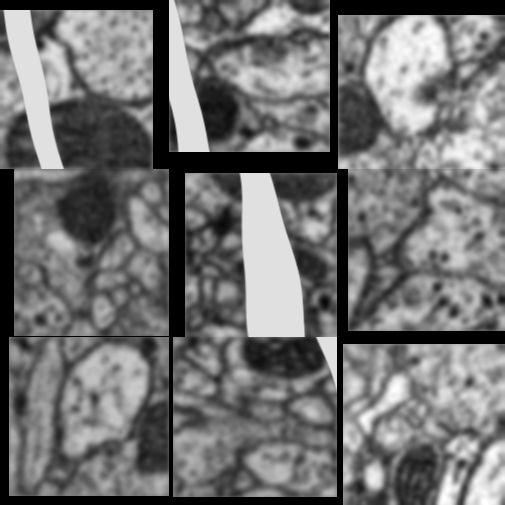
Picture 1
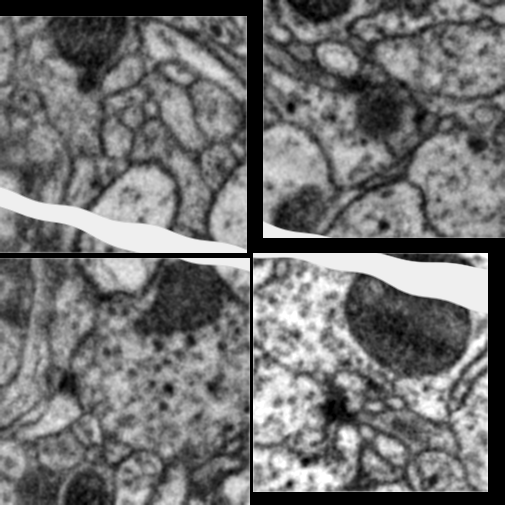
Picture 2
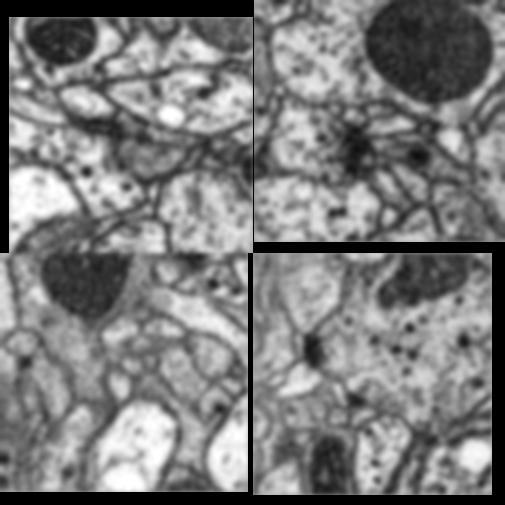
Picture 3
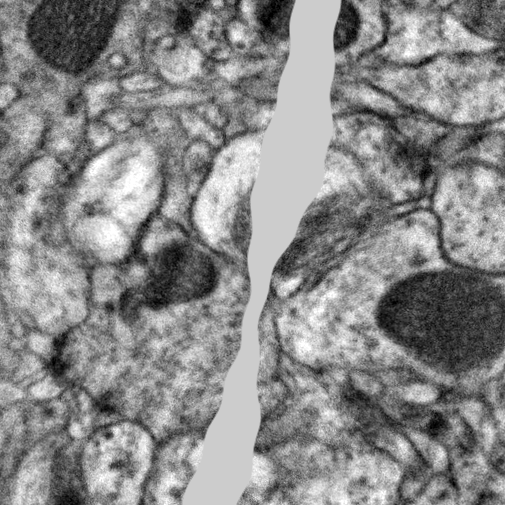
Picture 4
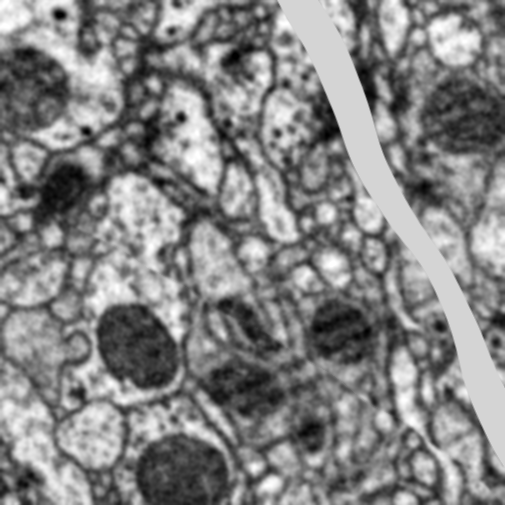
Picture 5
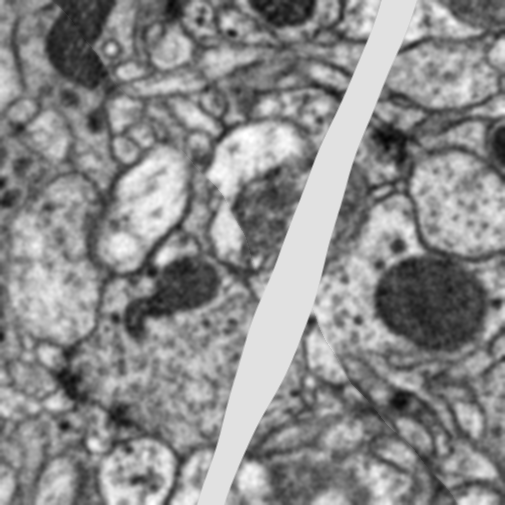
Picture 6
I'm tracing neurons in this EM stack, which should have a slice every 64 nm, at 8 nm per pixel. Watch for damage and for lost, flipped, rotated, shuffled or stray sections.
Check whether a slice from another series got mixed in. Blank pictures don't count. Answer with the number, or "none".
5

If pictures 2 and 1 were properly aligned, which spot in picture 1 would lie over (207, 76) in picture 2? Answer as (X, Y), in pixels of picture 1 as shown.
(181, 424)

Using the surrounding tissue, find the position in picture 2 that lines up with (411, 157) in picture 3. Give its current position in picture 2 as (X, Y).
(390, 424)

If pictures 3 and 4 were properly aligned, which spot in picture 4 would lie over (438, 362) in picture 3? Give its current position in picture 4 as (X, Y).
(181, 368)

